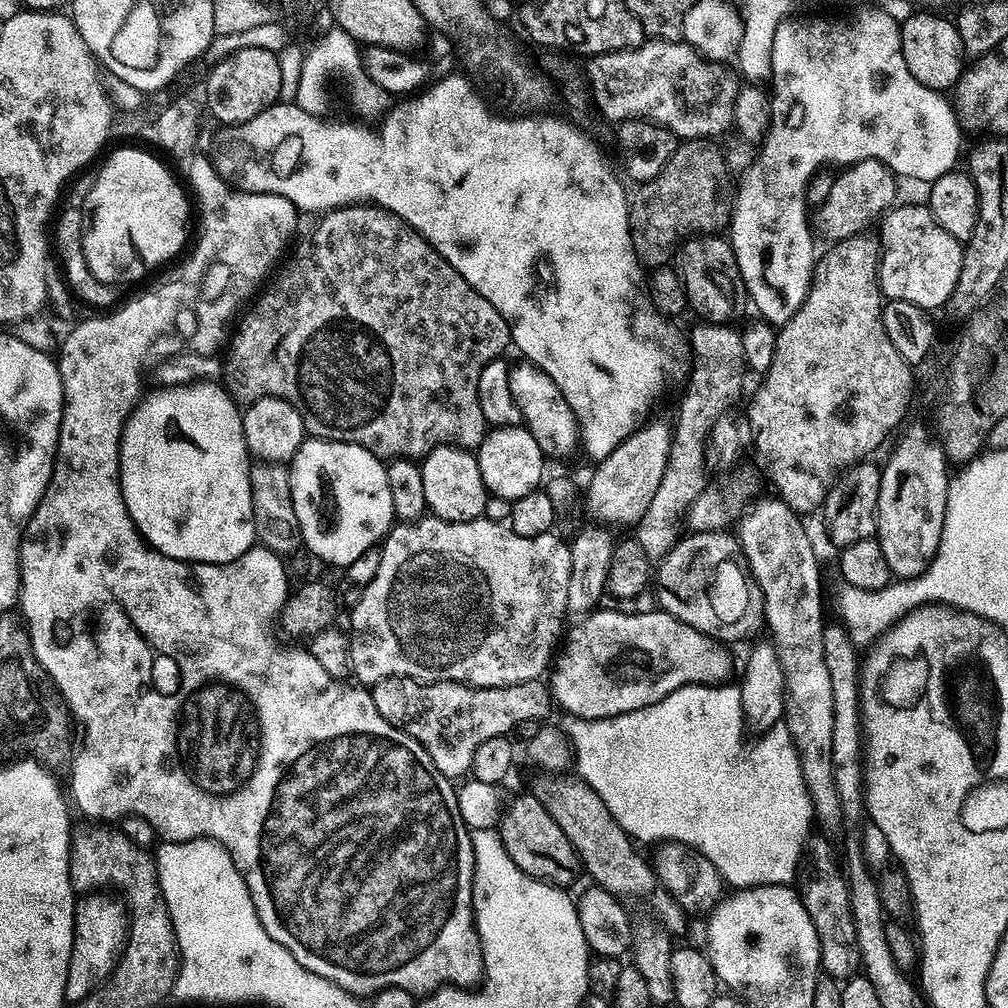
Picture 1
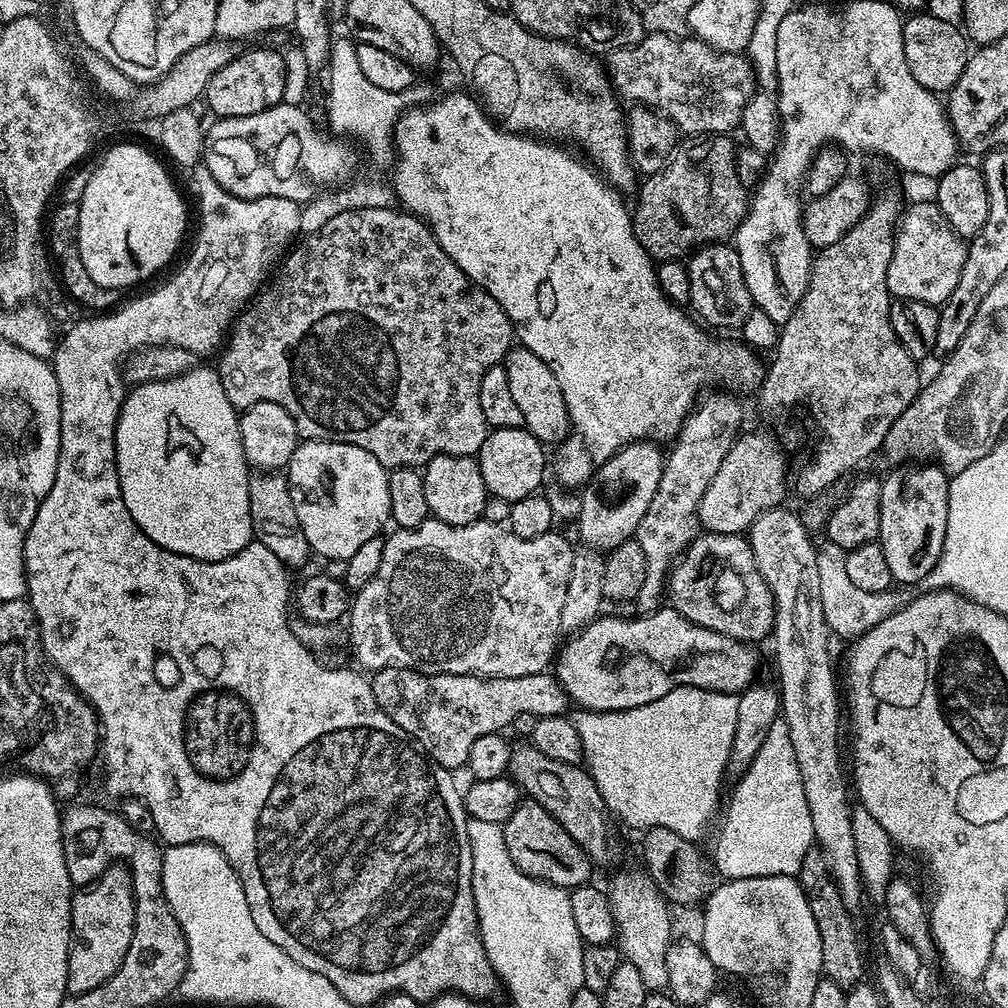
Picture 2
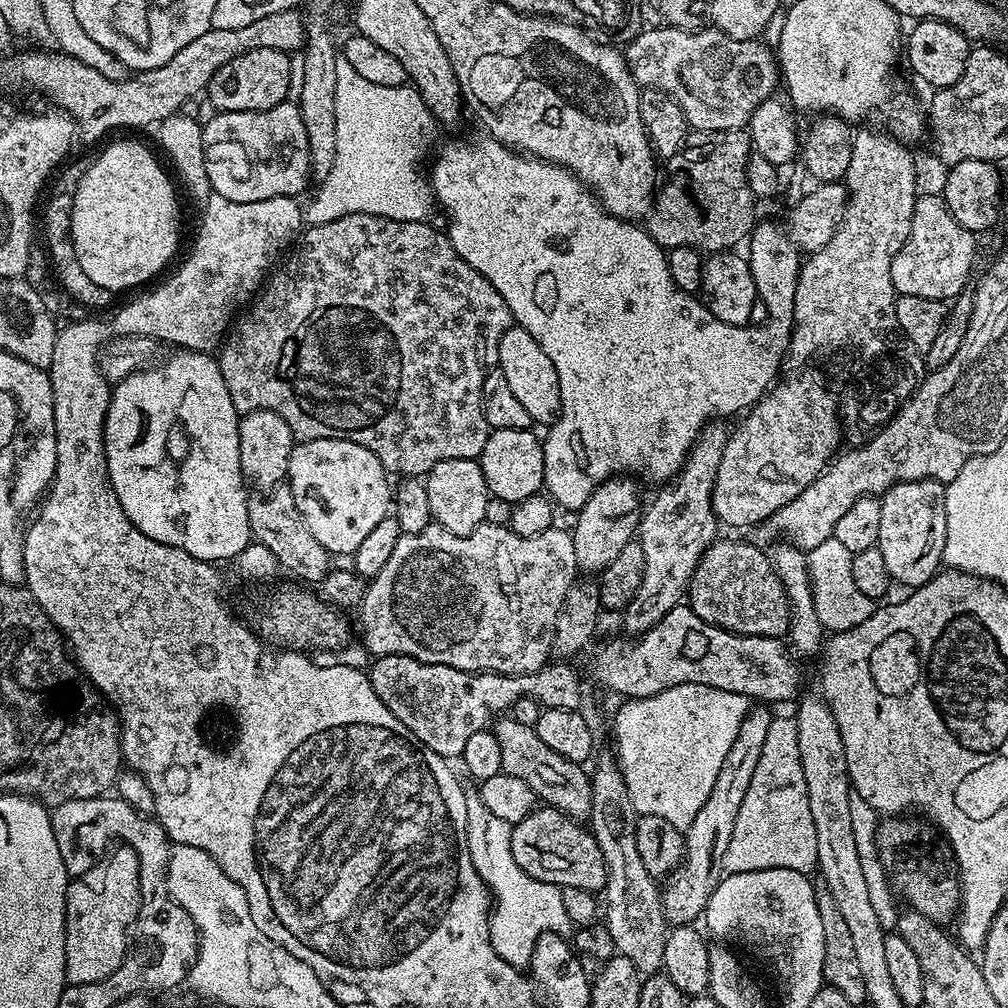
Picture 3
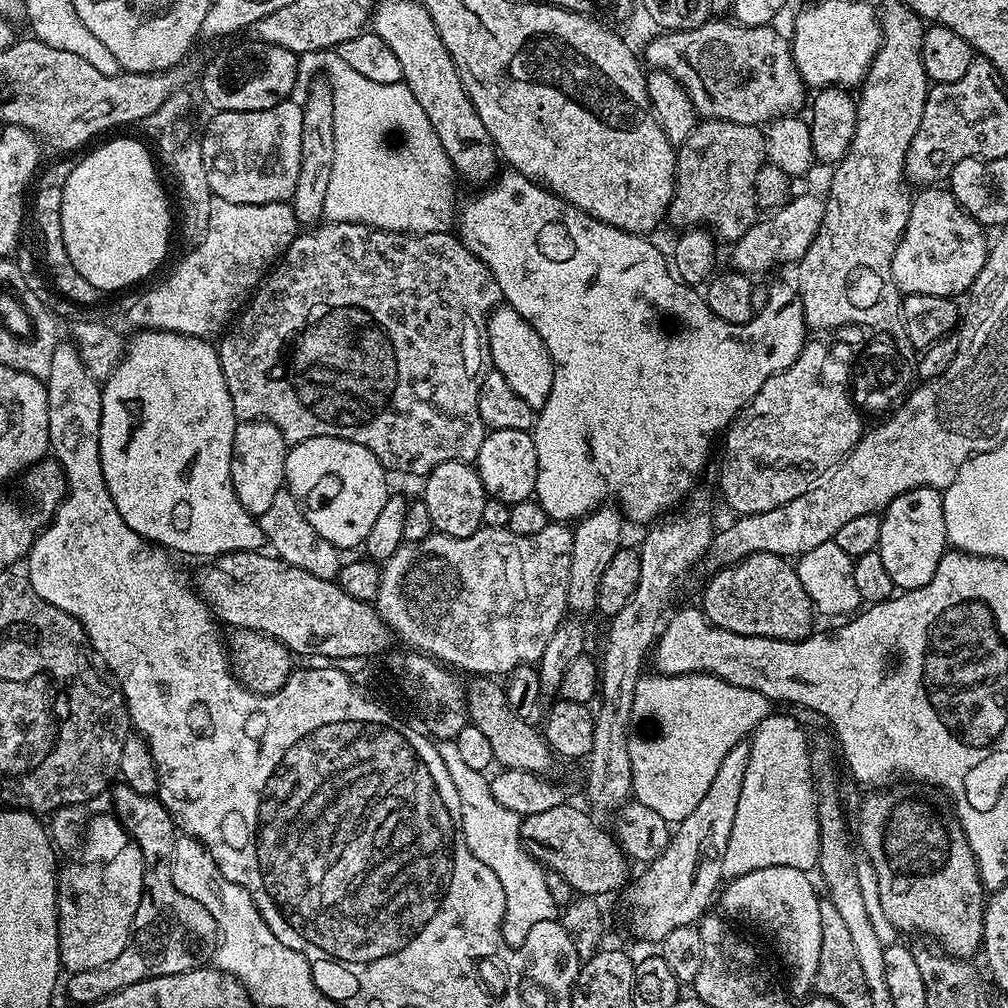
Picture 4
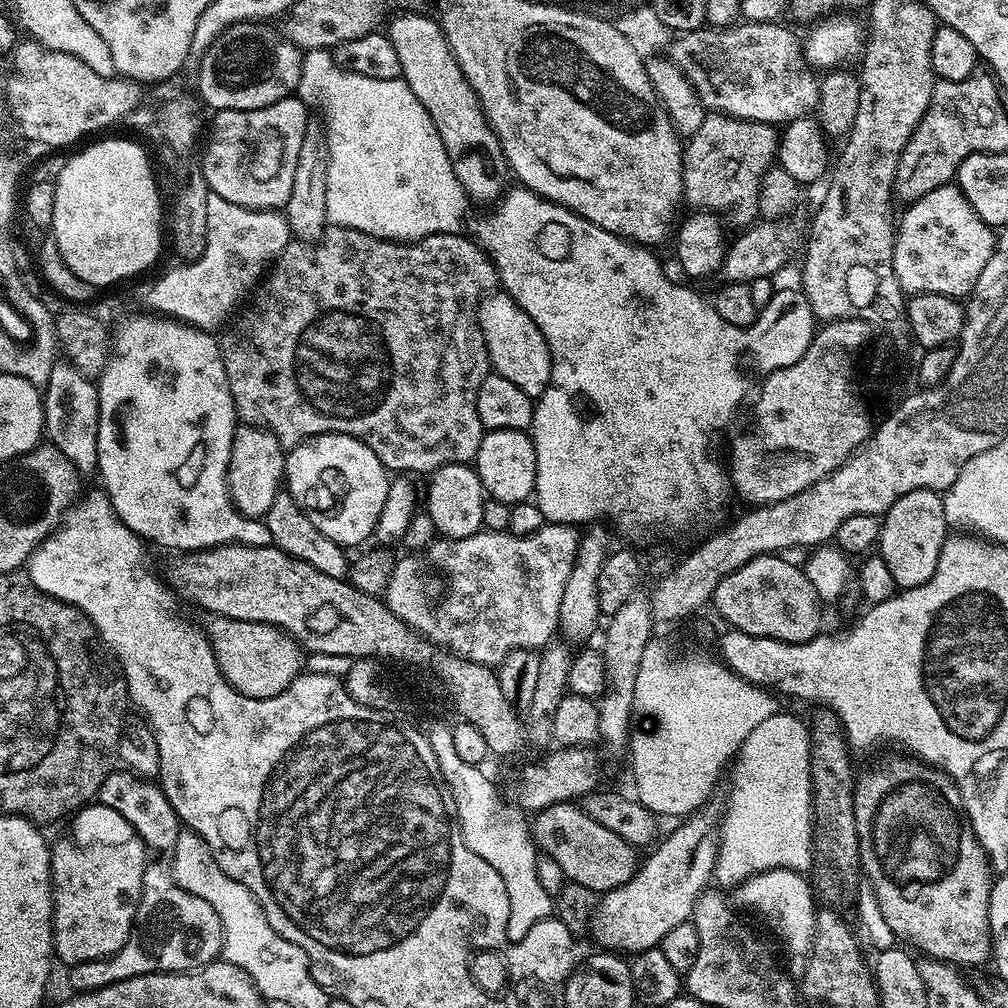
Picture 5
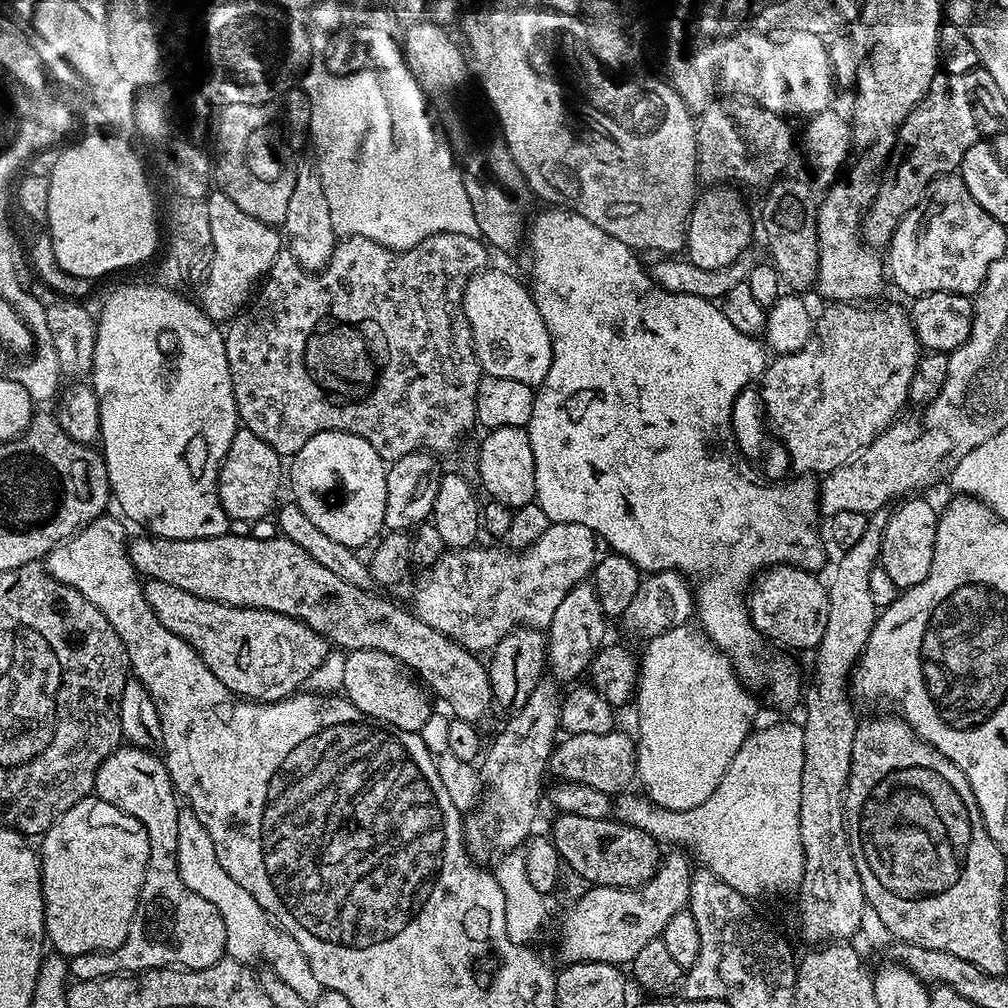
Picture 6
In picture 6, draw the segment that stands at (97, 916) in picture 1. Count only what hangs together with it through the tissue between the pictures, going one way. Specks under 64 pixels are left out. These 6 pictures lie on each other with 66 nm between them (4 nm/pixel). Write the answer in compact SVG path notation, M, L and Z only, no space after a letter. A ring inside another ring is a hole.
M94 794L78 806L70 806L58 818L38 844L40 885L44 895L44 935L57 953L65 958L91 952L113 952L128 937L130 922L140 904L146 866L150 858L150 842L142 822L110 802L102 802Z

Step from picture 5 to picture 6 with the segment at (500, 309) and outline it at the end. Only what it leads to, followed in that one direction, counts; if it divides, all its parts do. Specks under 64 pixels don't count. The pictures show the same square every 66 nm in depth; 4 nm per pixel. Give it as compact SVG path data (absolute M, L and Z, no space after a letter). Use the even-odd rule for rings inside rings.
M485 270L472 276L464 291L464 313L472 331L472 345L480 367L489 376L514 378L514 382L539 386L543 384L544 374L550 370L552 361L550 334L544 331L542 318L536 314L536 302L530 298L529 289L525 285L523 288L512 276L492 271Z

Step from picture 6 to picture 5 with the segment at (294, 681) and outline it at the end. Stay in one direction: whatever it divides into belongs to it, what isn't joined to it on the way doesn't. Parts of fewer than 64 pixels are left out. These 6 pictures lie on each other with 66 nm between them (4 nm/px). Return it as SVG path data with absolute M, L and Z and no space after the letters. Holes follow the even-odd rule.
M212 616L205 635L220 672L232 688L244 697L265 700L282 693L303 671L306 656L302 646L291 635L272 624L244 622L242 619Z

